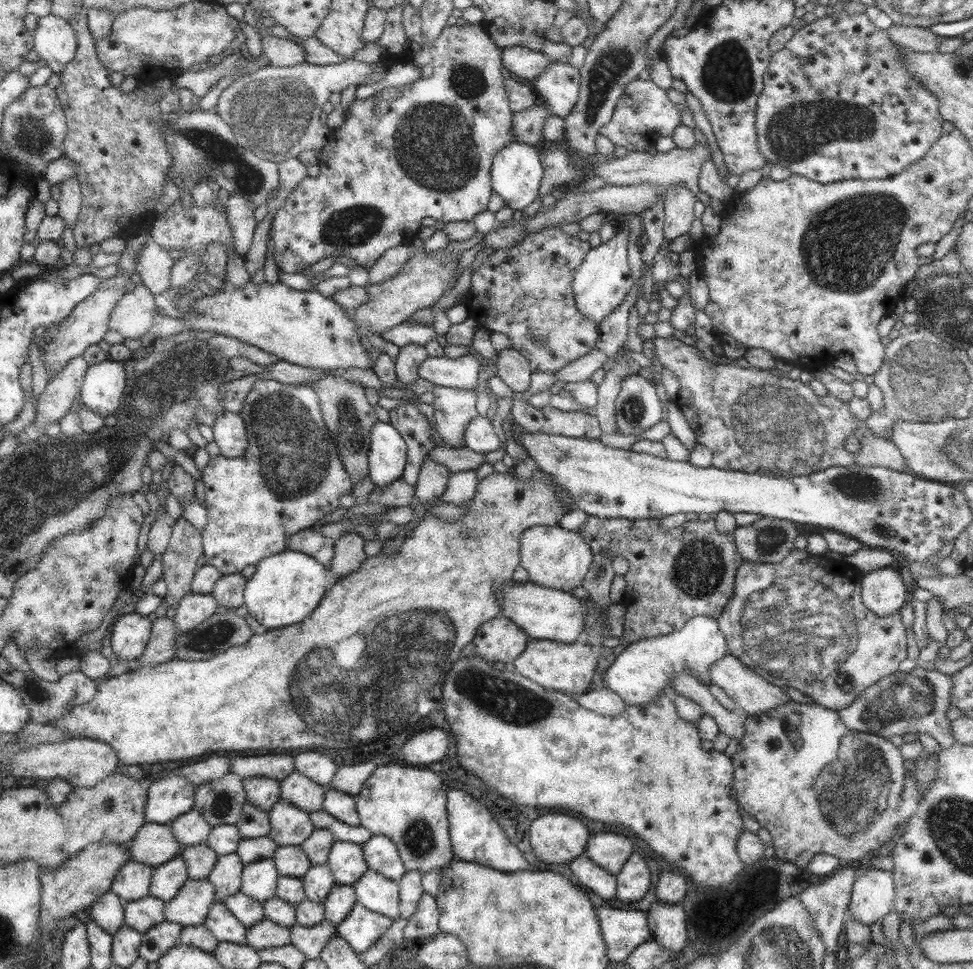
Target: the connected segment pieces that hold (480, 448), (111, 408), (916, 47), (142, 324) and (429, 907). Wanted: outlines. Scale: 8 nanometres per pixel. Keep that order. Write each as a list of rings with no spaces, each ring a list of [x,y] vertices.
[[[479,415],[465,427],[462,441],[463,447],[482,455],[491,452],[491,450],[497,450],[502,445],[501,440],[495,435],[491,427],[490,420]]]
[[[107,359],[91,365],[85,375],[81,399],[91,411],[105,418],[115,416],[126,392],[126,362]]]
[[[892,24],[885,32],[896,45],[909,48],[911,52],[935,52],[942,39],[942,37],[929,32],[928,28],[901,24]]]
[[[141,284],[115,306],[109,320],[109,330],[118,332],[124,338],[140,339],[151,330],[157,309],[155,296],[145,288],[145,284]]]
[[[424,892],[419,899],[417,910],[406,920],[405,926],[402,928],[402,938],[411,940],[427,936],[434,937],[440,932],[438,913],[435,900]]]

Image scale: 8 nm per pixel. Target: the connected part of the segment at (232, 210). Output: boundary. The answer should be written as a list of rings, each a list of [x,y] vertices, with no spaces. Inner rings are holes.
[[[228,193],[225,212],[230,232],[233,233],[234,252],[242,258],[251,246],[251,236],[256,226],[251,211],[256,205],[246,205],[246,201],[249,200],[237,193]]]

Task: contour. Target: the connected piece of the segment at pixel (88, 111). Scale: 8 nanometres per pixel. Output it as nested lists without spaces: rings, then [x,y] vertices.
[[[82,8],[71,24],[78,32],[79,47],[73,62],[69,63],[60,75],[62,82],[56,91],[62,100],[70,128],[64,146],[66,156],[76,164],[83,193],[83,206],[73,230],[74,238],[78,248],[89,248],[103,240],[123,236],[127,236],[127,242],[141,229],[151,231],[151,226],[145,227],[144,222],[149,221],[153,225],[158,217],[153,212],[155,200],[161,194],[167,166],[173,162],[167,154],[164,136],[160,133],[162,113],[159,112],[159,101],[146,99],[139,87],[130,93],[123,93],[111,84],[112,72],[98,58],[96,38],[88,23],[87,10]]]

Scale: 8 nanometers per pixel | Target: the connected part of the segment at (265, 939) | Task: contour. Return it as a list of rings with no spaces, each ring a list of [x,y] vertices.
[[[261,919],[246,931],[246,945],[253,950],[289,945],[289,931],[272,920]]]

